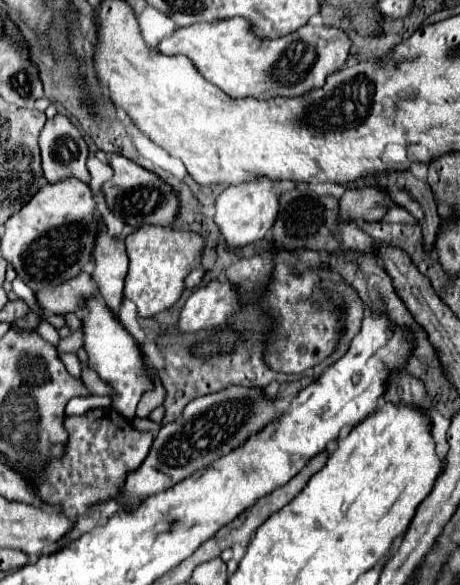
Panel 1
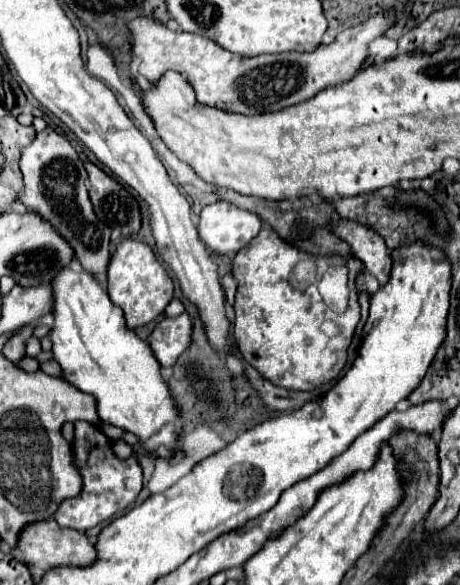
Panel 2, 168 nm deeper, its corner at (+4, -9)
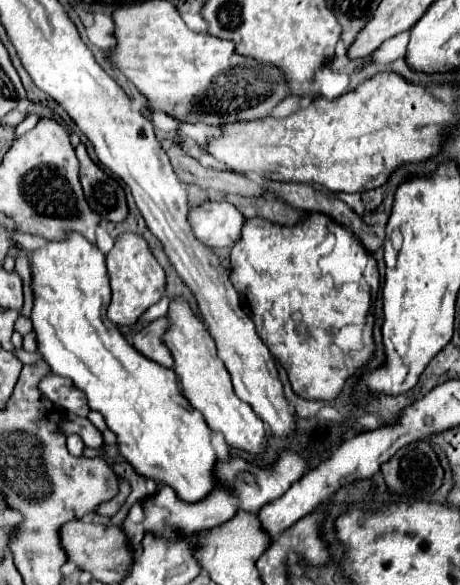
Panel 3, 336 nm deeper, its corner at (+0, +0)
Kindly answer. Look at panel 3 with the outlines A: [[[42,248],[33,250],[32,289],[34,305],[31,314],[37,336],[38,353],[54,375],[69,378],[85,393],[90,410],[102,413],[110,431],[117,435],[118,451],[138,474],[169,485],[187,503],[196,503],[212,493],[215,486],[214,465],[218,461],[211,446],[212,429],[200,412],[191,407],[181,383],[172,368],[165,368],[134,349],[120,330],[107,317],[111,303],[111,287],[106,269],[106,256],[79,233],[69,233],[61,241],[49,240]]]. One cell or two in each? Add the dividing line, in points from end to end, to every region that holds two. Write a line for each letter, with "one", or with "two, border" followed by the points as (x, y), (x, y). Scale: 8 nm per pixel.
A: one

